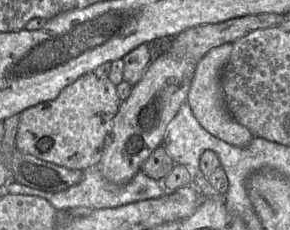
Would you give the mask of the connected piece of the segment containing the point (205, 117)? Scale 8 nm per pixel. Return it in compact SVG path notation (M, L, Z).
M233 43L211 49L197 64L186 102L200 125L213 136L237 147L245 147L254 138L245 126L238 123L228 111L221 87L221 77L229 61Z

